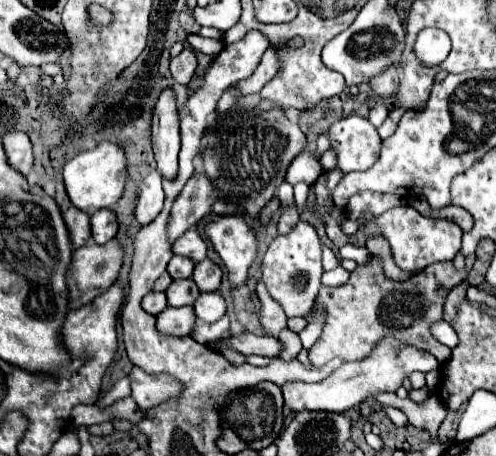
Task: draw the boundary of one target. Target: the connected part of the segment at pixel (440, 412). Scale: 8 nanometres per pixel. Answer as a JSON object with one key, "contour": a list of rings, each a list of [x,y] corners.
{"contour":[[[382,392],[376,394],[374,398],[376,402],[380,404],[386,404],[386,406],[394,406],[398,410],[402,410],[410,424],[412,426],[418,426],[418,428],[424,428],[432,434],[432,438],[437,439],[438,428],[442,424],[442,420],[446,418],[446,406],[444,402],[438,398],[438,396],[428,396],[424,402],[412,402],[410,398],[398,398],[396,394],[388,394],[388,392]]]}

